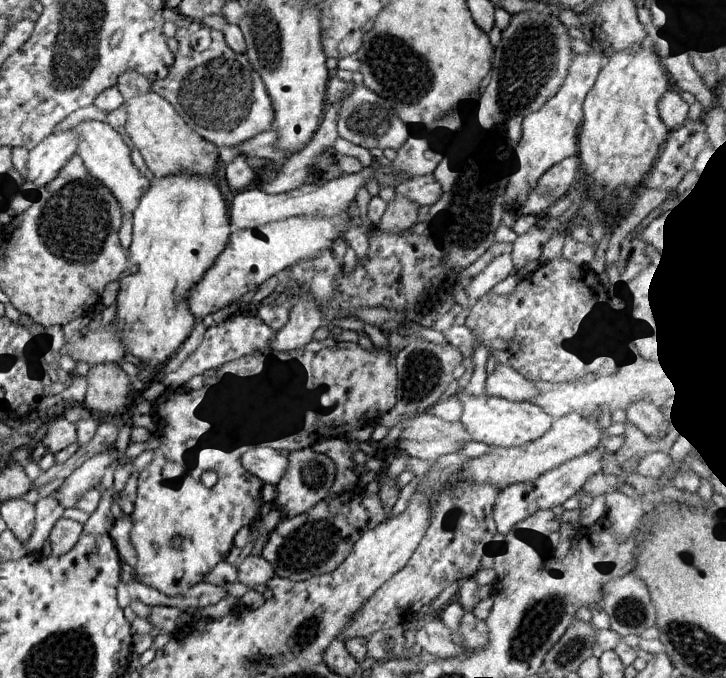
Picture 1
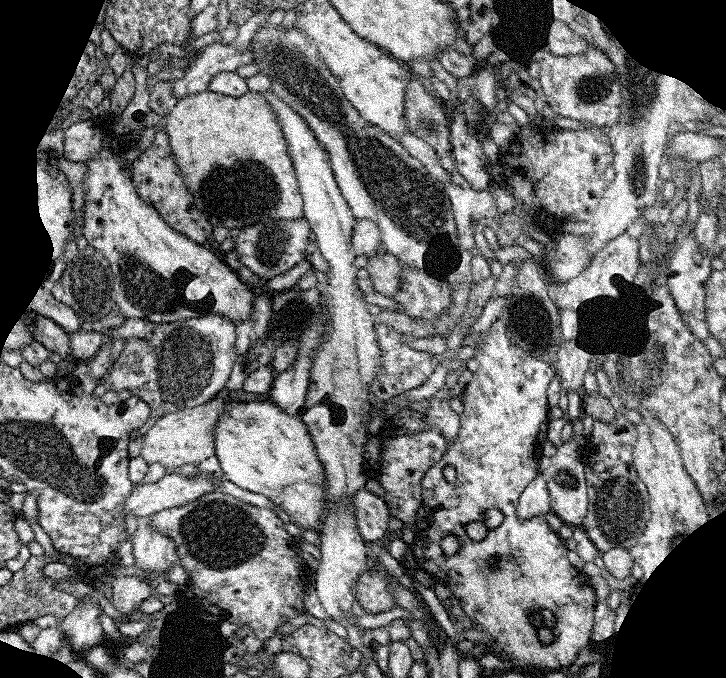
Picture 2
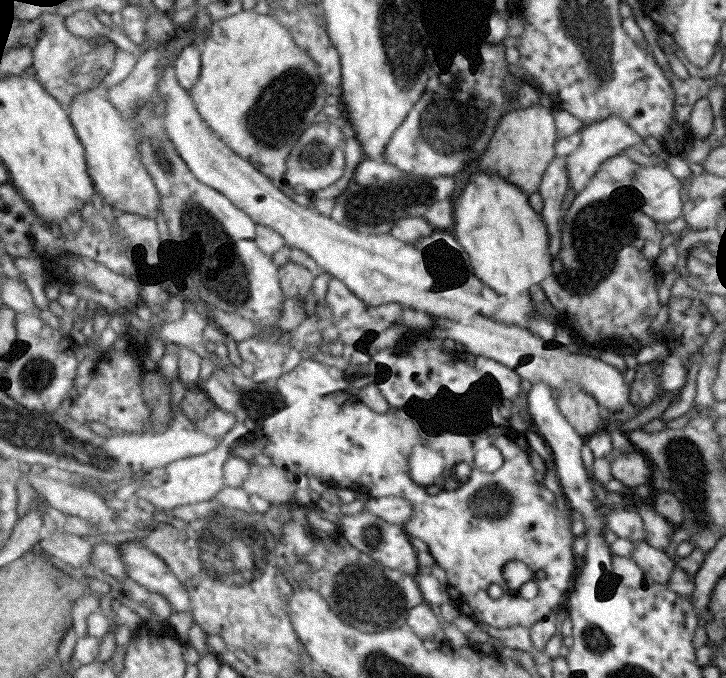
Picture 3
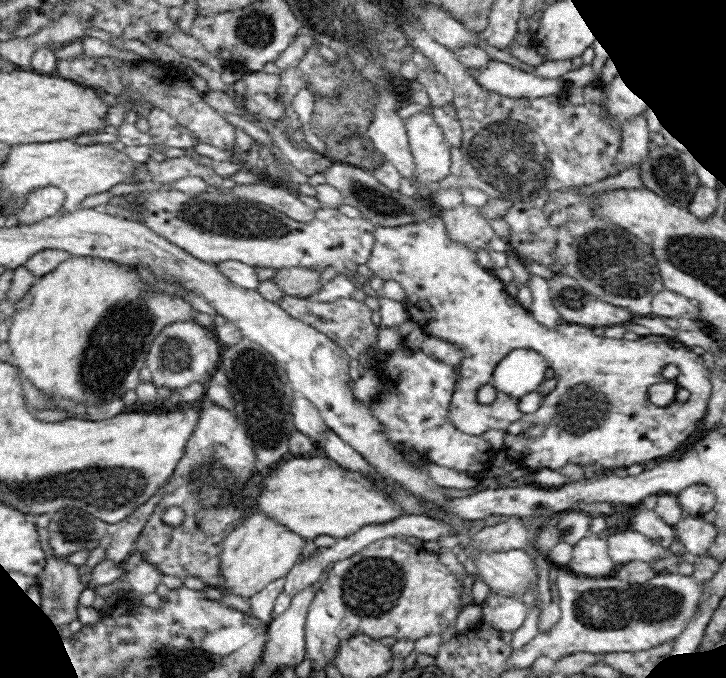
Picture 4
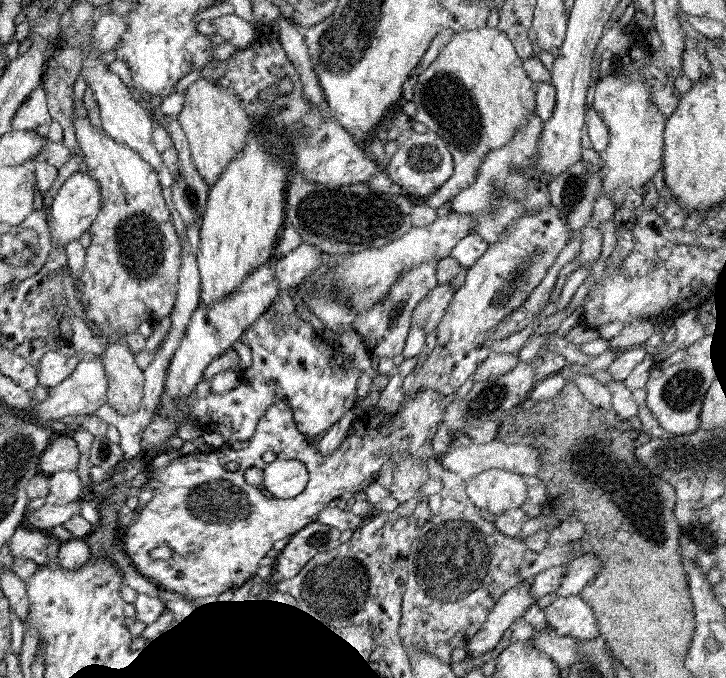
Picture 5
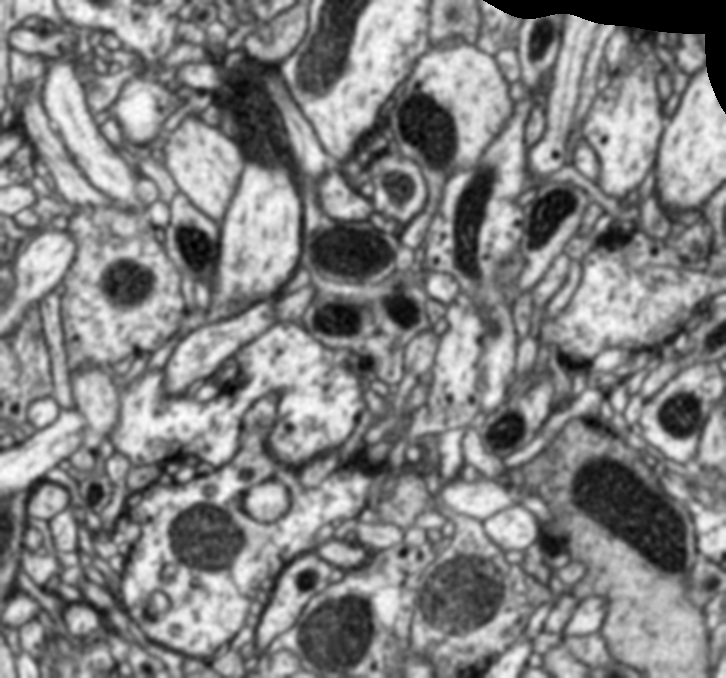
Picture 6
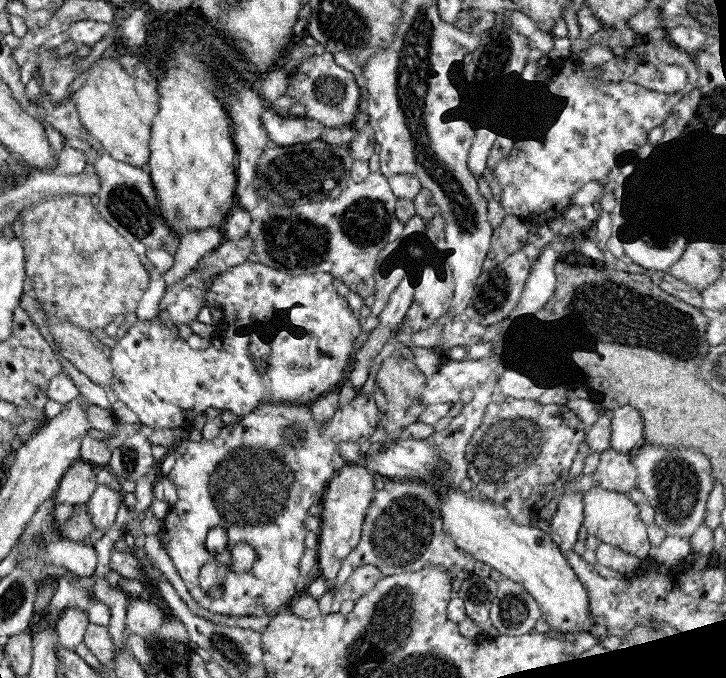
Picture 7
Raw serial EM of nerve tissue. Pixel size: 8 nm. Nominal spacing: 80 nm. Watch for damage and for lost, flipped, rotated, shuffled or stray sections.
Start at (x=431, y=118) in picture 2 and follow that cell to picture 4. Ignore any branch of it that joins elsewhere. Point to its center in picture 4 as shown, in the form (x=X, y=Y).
(x=164, y=170)

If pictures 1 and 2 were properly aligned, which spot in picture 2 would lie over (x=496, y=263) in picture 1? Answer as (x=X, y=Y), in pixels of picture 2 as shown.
(x=469, y=200)

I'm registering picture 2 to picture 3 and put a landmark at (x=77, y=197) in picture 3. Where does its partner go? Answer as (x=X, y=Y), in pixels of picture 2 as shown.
(x=409, y=41)

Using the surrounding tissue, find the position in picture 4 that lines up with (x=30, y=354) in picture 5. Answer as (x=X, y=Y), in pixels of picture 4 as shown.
(x=504, y=638)

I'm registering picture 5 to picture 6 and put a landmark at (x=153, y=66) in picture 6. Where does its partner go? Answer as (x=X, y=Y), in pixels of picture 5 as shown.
(x=172, y=9)

